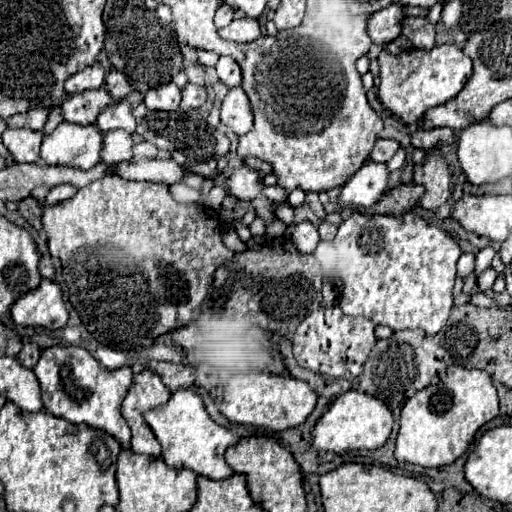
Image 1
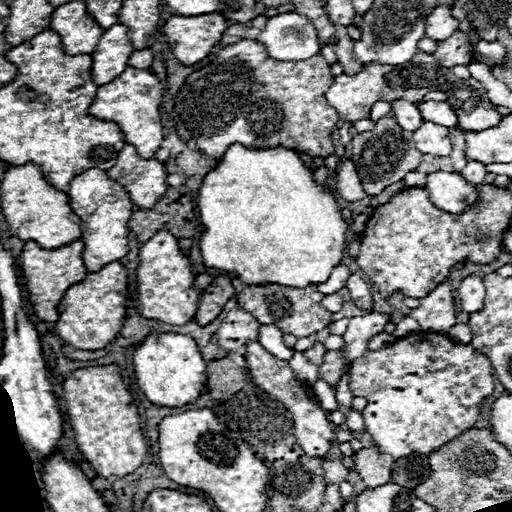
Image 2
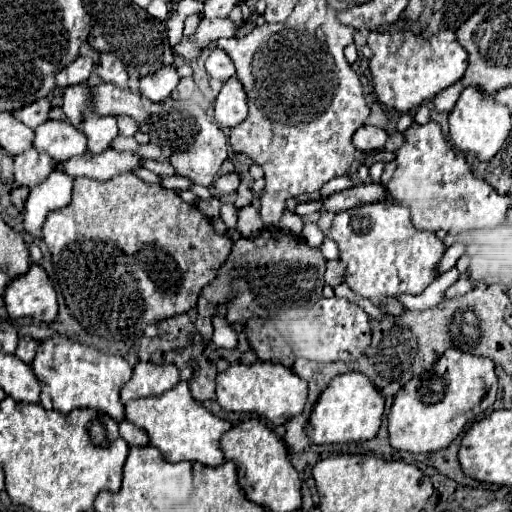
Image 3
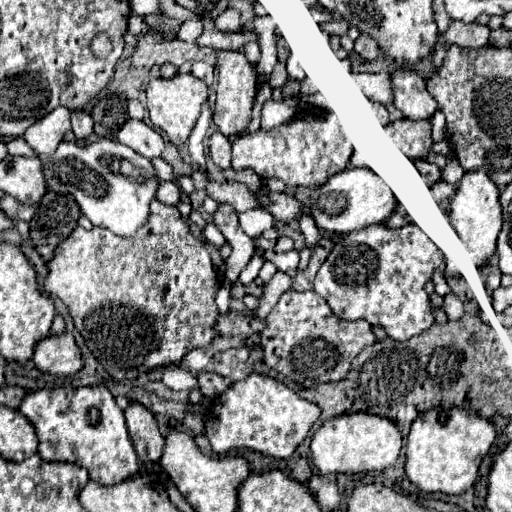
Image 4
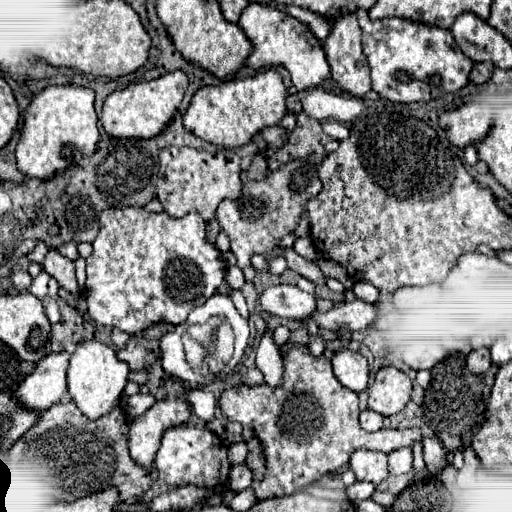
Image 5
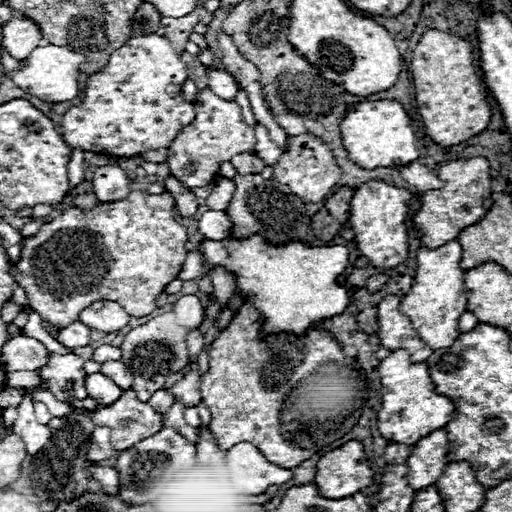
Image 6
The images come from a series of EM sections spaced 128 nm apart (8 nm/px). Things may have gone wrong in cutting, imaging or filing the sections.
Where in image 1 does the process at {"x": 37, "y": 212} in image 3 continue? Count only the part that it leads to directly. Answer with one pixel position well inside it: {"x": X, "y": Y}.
{"x": 61, "y": 194}

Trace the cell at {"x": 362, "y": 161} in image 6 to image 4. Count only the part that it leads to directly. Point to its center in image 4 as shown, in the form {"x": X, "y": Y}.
{"x": 354, "y": 443}

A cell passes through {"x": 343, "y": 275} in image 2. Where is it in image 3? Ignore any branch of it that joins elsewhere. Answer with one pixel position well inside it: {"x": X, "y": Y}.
{"x": 291, "y": 223}

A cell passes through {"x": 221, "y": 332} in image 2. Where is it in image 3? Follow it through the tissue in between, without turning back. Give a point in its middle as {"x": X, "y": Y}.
{"x": 336, "y": 330}

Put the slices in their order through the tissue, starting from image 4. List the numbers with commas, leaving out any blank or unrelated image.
4, 5, 1, 3, 6, 2

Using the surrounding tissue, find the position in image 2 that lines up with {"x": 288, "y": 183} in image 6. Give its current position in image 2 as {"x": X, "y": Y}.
{"x": 257, "y": 324}

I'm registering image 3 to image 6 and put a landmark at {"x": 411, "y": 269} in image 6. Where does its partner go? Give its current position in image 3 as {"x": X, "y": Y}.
{"x": 202, "y": 402}

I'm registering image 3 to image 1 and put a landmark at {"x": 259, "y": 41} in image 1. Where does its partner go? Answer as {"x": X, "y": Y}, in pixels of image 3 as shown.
{"x": 249, "y": 37}

